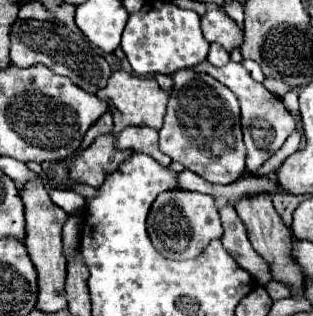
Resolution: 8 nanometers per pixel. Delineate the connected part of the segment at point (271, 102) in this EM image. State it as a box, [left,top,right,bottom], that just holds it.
[196,62,296,174]

